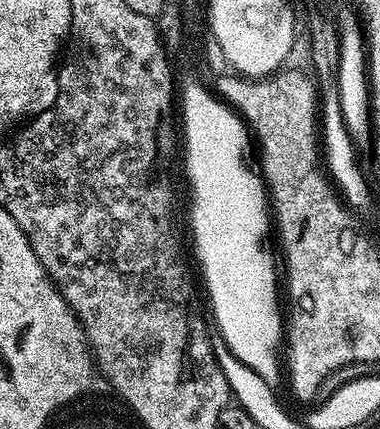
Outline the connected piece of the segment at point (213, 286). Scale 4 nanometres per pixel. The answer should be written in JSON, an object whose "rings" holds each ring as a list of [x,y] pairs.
{"rings":[[[194,93],[187,102],[187,129],[184,132],[185,143],[185,178],[191,181],[191,234],[195,237],[195,254],[199,257],[199,266],[203,269],[203,278],[207,281],[207,294],[211,297],[211,310],[215,313],[214,325],[224,338],[225,344],[232,350],[233,356],[239,361],[243,361],[253,372],[257,372],[267,382],[274,383],[275,377],[281,370],[281,358],[275,355],[275,349],[281,346],[281,331],[285,322],[279,319],[279,298],[275,295],[275,266],[271,263],[271,258],[267,255],[267,222],[269,226],[269,195],[265,189],[265,183],[258,173],[255,174],[247,167],[247,144],[251,142],[248,127],[222,99],[216,98],[212,93]]]}

